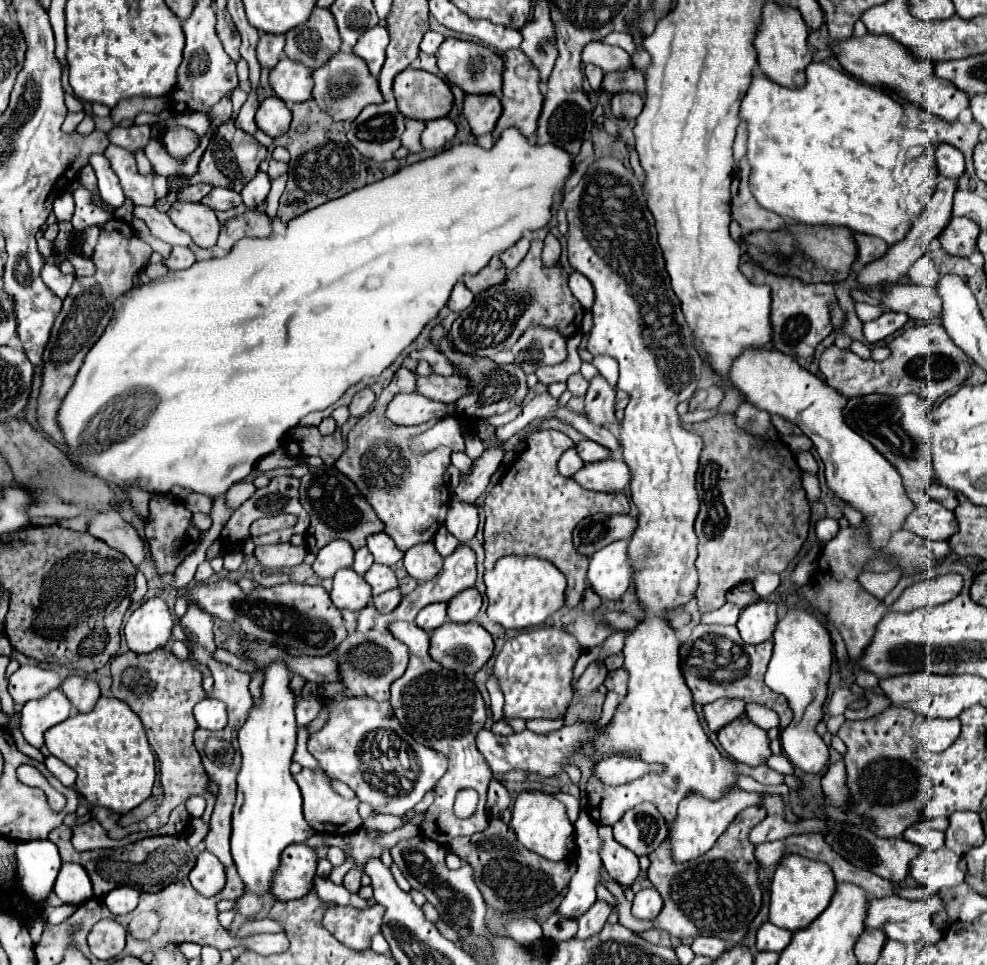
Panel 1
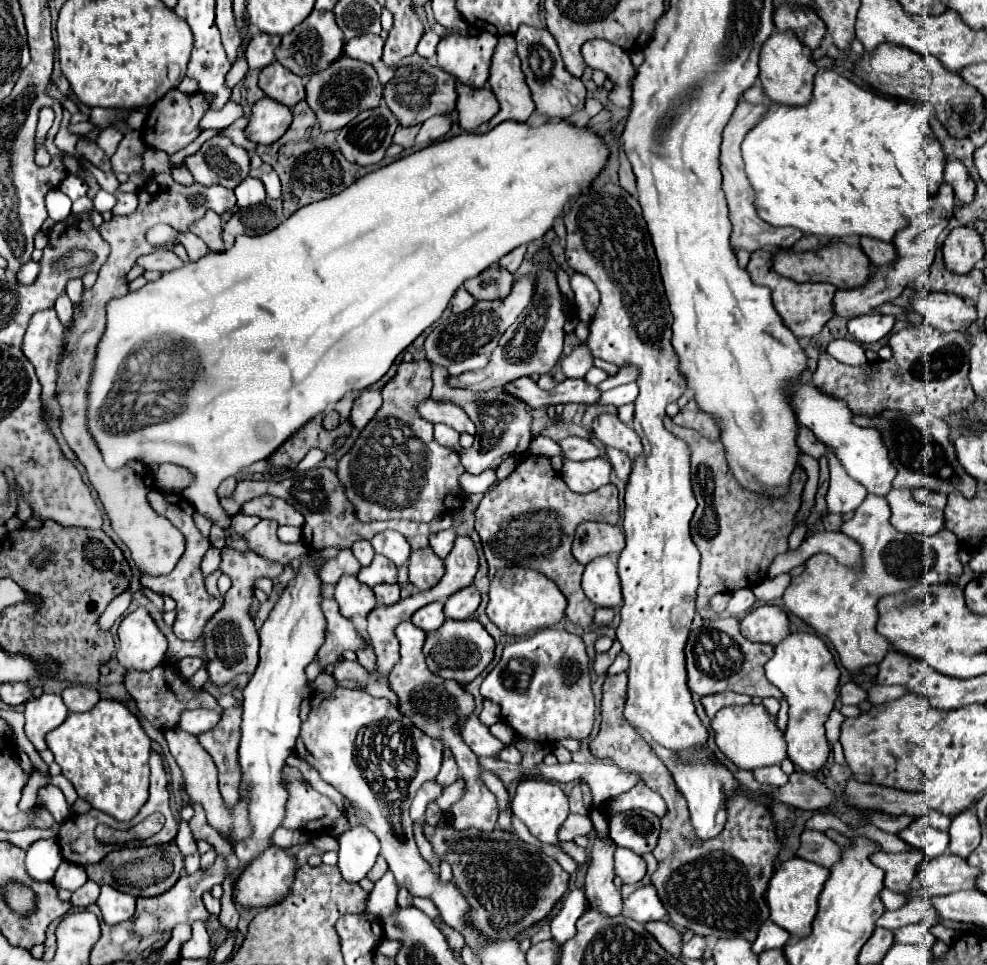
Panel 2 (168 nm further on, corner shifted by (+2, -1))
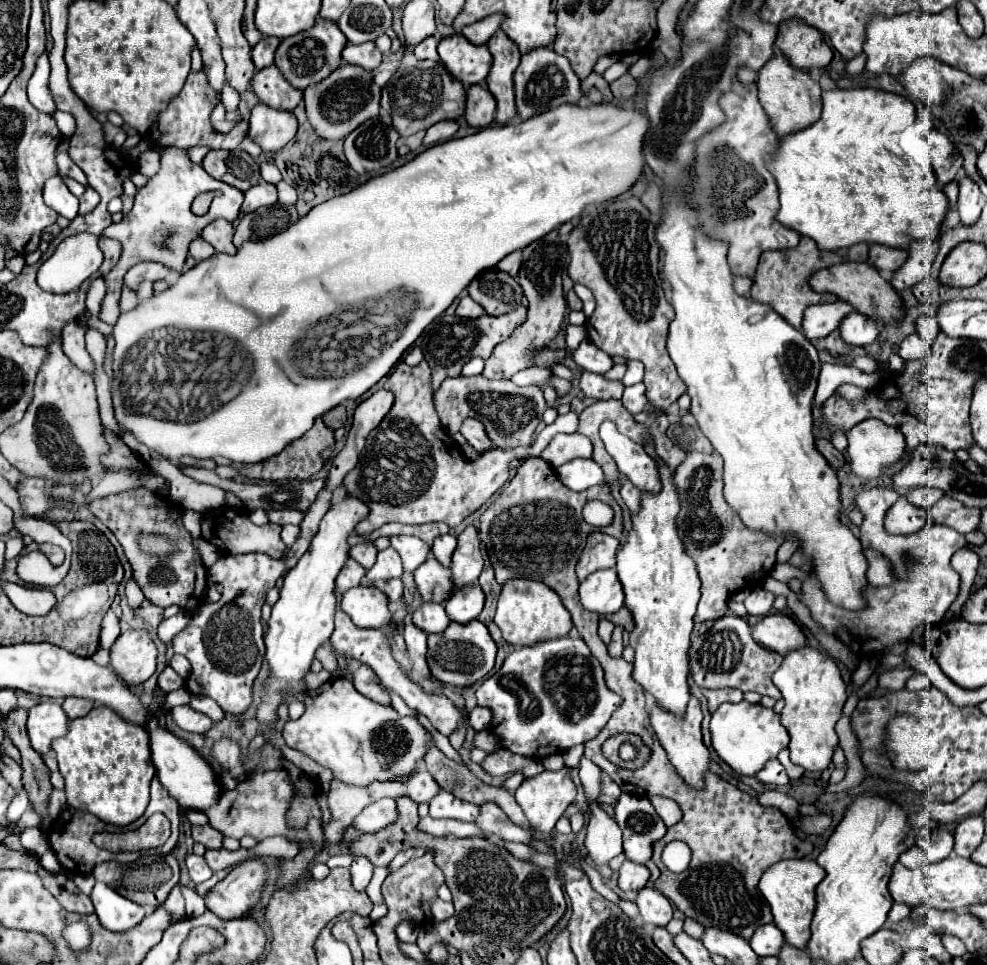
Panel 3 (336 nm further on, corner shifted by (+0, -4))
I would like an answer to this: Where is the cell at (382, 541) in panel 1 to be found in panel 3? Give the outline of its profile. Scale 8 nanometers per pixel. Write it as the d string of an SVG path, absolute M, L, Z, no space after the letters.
M400 535L400 537L392 537L390 541L392 541L392 547L402 557L404 571L416 571L416 567L420 567L428 559L428 555L430 555L430 545L426 545L418 537Z

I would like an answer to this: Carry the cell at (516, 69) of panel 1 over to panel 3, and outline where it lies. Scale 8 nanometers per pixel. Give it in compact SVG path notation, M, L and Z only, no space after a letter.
M498 31L486 43L492 55L492 69L486 77L486 85L492 91L498 107L496 107L496 121L508 123L516 117L516 103L514 103L514 81L512 75L520 65L520 51L514 41L506 37L504 31Z

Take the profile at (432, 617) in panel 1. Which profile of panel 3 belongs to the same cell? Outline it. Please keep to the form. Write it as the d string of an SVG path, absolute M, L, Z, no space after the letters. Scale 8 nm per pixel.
M422 603L414 611L412 621L426 633L442 633L450 623L450 619L440 603Z

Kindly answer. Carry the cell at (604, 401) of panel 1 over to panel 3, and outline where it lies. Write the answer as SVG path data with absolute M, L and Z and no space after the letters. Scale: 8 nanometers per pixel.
M610 421L600 425L600 437L606 445L606 451L614 457L620 473L624 473L634 487L638 487L642 493L658 493L662 489L658 463L644 451L640 443L634 443L622 435Z

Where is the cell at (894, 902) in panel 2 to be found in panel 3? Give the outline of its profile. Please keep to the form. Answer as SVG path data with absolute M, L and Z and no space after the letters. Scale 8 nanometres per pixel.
M894 903L892 909L890 909L890 915L888 915L888 923L894 925L894 923L906 919L908 915L910 915L910 907L904 907L902 903Z

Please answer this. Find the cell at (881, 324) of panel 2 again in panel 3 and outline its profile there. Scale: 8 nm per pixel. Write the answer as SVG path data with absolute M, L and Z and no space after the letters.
M850 311L842 323L838 325L840 329L840 337L848 343L848 345L870 345L876 335L878 335L878 325L874 323L874 319L858 313L858 311Z

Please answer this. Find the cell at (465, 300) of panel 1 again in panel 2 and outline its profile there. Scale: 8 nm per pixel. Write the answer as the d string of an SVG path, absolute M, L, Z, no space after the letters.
M460 286L460 288L456 290L456 294L452 296L452 300L450 300L450 306L452 306L452 312L454 312L454 314L460 314L460 312L466 312L468 308L472 308L474 302L476 302L476 300L466 292L466 288Z

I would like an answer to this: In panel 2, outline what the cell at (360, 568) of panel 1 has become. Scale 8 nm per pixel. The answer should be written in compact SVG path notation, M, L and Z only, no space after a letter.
M360 540L360 542L356 542L356 544L352 546L352 552L354 552L356 560L358 560L362 566L368 566L368 564L372 562L372 558L374 558L372 544L370 544L370 542L366 542L366 540Z

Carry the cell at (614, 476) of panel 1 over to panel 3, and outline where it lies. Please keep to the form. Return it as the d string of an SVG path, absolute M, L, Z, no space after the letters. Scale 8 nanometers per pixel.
M572 459L570 463L556 467L556 477L572 491L584 491L604 483L602 469L592 459Z

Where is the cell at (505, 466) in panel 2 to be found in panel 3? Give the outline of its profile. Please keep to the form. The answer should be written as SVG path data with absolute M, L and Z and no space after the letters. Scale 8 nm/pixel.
M580 433L556 435L542 453L542 459L546 459L554 467L562 465L570 459L576 459L576 457L584 457L584 459L592 457L592 443L590 443L590 439L586 439Z

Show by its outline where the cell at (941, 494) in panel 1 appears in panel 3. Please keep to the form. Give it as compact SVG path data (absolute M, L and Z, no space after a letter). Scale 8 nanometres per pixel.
M914 487L910 491L906 491L906 499L922 509L930 509L934 503L938 503L938 499L942 499L944 491L938 491L934 487Z

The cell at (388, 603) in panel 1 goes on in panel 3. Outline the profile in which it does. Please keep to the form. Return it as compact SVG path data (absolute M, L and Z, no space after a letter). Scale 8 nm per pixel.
M388 579L388 581L374 581L370 583L376 589L380 589L382 593L388 595L390 601L398 601L402 597L402 581L400 579Z

